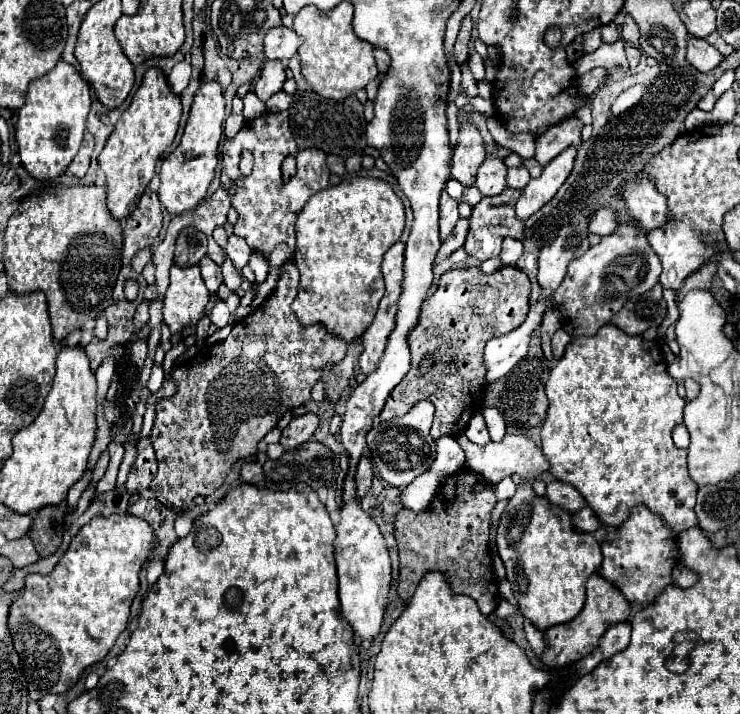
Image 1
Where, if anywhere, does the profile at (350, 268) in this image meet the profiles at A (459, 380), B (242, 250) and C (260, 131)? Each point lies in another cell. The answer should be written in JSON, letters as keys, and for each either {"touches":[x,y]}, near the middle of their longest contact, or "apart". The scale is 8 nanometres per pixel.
{"A":"apart","B":"apart","C":{"touches":[300,212]}}

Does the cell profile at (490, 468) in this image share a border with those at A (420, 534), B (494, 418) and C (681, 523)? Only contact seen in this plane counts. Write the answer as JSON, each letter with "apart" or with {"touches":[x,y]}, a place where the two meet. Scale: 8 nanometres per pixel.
{"A":{"touches":[479,473]},"B":{"touches":[499,440]},"C":{"touches":[546,458]}}

